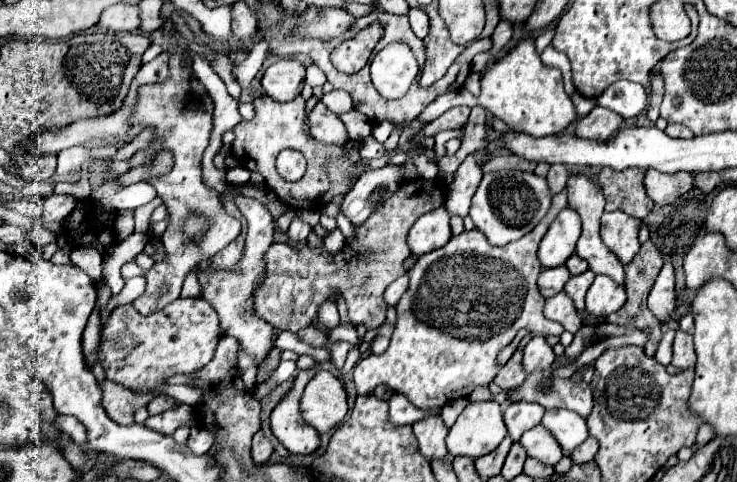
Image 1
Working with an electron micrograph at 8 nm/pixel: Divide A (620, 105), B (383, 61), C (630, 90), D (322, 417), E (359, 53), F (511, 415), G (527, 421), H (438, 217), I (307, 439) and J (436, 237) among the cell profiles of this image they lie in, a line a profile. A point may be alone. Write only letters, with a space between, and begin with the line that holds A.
A C
B
D
E
F G
H J
I

